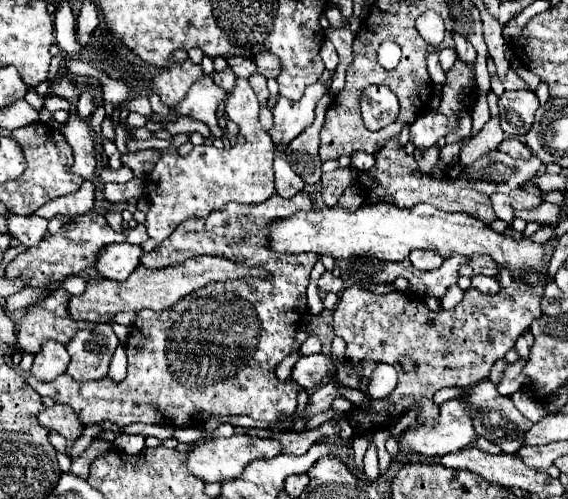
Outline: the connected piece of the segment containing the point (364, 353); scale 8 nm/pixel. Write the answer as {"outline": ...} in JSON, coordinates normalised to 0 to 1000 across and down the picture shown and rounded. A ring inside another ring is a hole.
{"outline":[[[914,551],[903,553],[896,577],[882,577],[871,593],[847,593],[843,581],[826,577],[815,593],[815,605],[805,609],[794,625],[773,621],[755,625],[745,597],[727,585],[681,585],[653,589],[632,573],[607,577],[600,601],[586,625],[590,669],[611,685],[611,721],[646,721],[639,733],[636,782],[646,786],[653,733],[678,725],[699,737],[699,721],[710,709],[720,709],[748,754],[713,754],[702,741],[702,766],[695,782],[671,802],[657,802],[657,826],[667,838],[702,838],[724,814],[741,810],[734,842],[762,850],[769,842],[773,818],[762,810],[762,790],[783,774],[836,774],[861,758],[864,733],[871,721],[889,717],[889,709],[907,693],[910,677],[924,669],[942,637],[952,625],[956,573],[928,573]],[[738,621],[741,625],[738,633]],[[805,749],[805,770],[801,770]]]}

